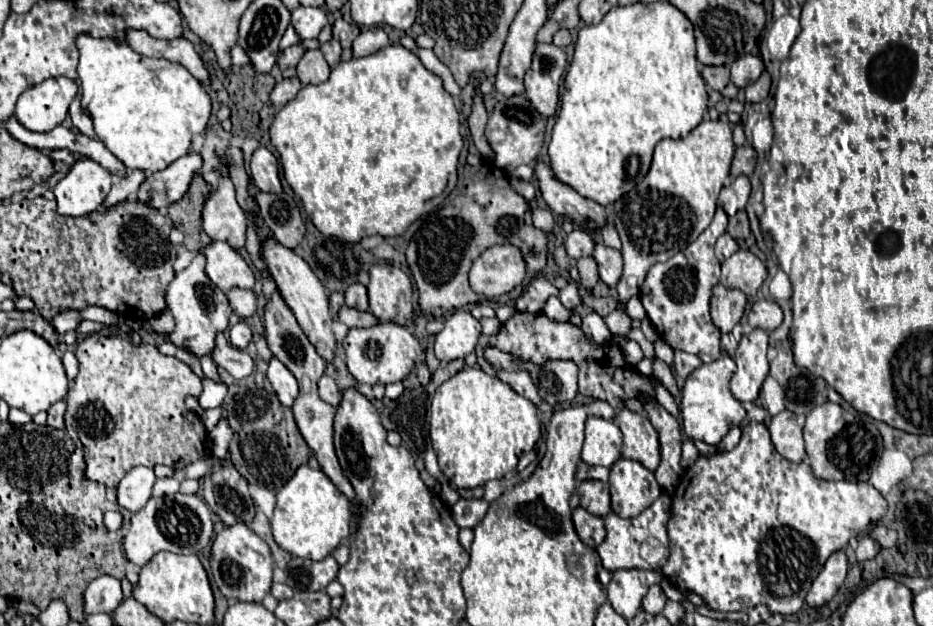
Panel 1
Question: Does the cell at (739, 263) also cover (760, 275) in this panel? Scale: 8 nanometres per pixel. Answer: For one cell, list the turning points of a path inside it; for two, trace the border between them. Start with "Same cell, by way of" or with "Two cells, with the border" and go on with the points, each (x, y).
Same cell, by way of (739, 274)

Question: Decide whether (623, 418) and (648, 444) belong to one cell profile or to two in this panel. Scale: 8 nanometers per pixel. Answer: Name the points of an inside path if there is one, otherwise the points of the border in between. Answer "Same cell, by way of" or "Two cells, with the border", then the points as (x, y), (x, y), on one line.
Same cell, by way of (631, 423)

